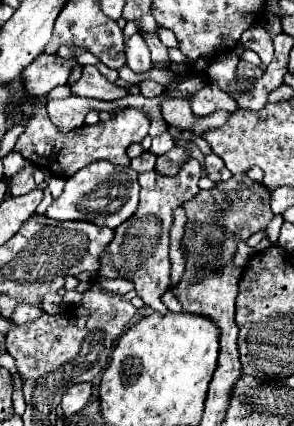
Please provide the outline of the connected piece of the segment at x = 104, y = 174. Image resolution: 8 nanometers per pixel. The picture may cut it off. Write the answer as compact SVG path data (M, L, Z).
M105 160L93 162L67 178L63 194L57 200L53 200L45 216L55 220L85 220L97 226L117 228L121 222L131 218L137 208L139 202L137 176L139 172L131 170L129 166L115 166Z

